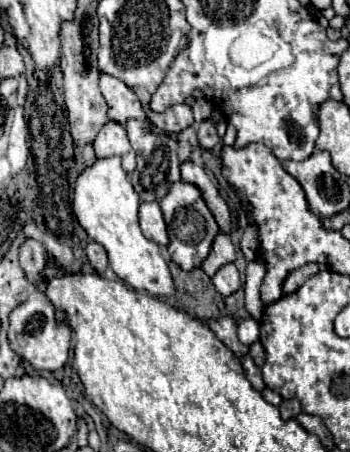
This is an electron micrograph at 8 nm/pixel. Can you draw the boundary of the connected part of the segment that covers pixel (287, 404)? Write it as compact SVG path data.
M283 399L279 405L279 411L283 419L293 419L301 413L301 403L297 399Z

